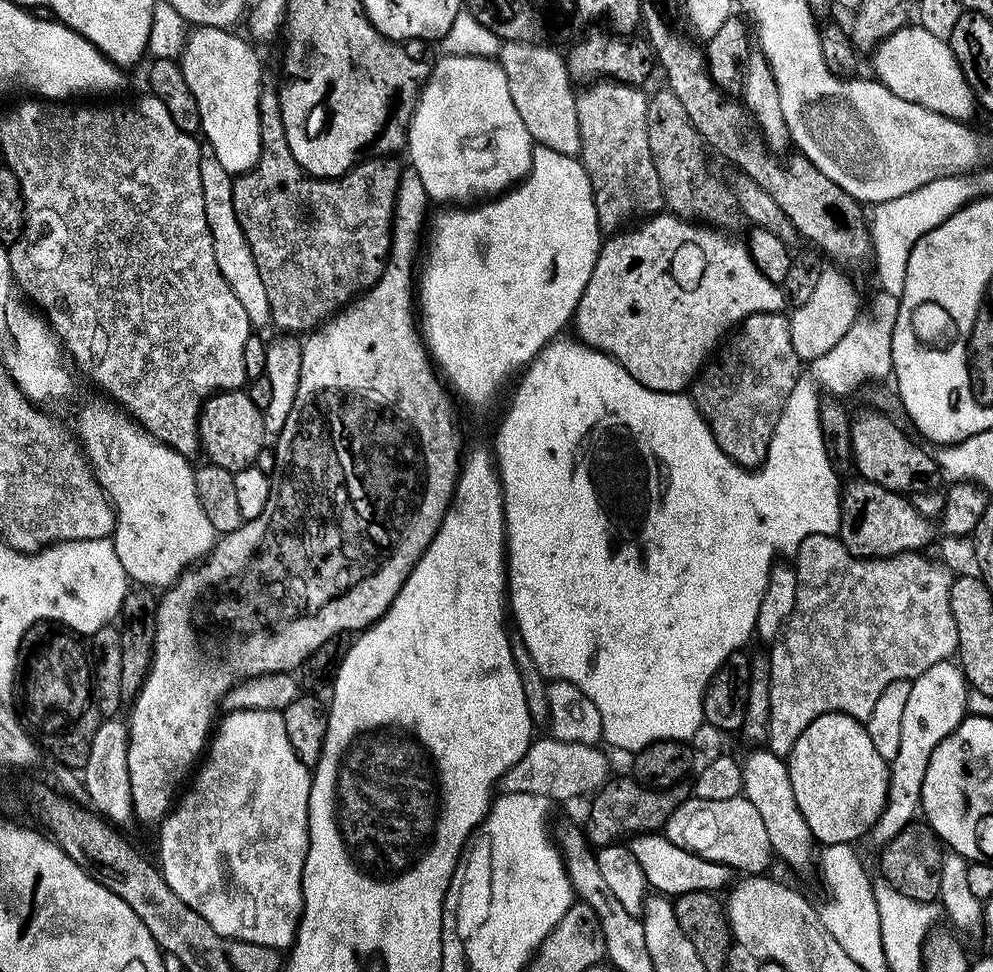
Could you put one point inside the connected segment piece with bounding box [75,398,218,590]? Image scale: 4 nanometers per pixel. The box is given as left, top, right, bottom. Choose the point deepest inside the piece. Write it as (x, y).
(161, 530)

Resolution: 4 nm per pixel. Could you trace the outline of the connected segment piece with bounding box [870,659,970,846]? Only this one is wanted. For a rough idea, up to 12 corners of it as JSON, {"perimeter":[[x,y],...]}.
{"perimeter":[[939,660],[911,683],[888,801],[889,844],[921,811],[930,754],[964,721],[970,685]]}

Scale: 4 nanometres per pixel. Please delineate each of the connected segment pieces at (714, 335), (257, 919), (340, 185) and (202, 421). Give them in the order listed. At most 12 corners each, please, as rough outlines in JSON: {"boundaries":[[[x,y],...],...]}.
{"boundaries":[[[657,214],[609,235],[575,335],[684,392],[781,285],[743,239]],[[238,710],[168,815],[170,890],[288,950],[312,774],[283,712]],[[260,94],[260,157],[234,211],[271,323],[307,334],[392,251],[402,164],[333,180],[290,154]],[[244,390],[200,410],[207,463],[234,473],[266,446],[263,411]]]}

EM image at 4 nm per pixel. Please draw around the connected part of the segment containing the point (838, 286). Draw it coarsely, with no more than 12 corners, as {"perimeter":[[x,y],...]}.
{"perimeter":[[821,271],[811,297],[790,312],[800,360],[842,342],[860,296],[840,272]]}

